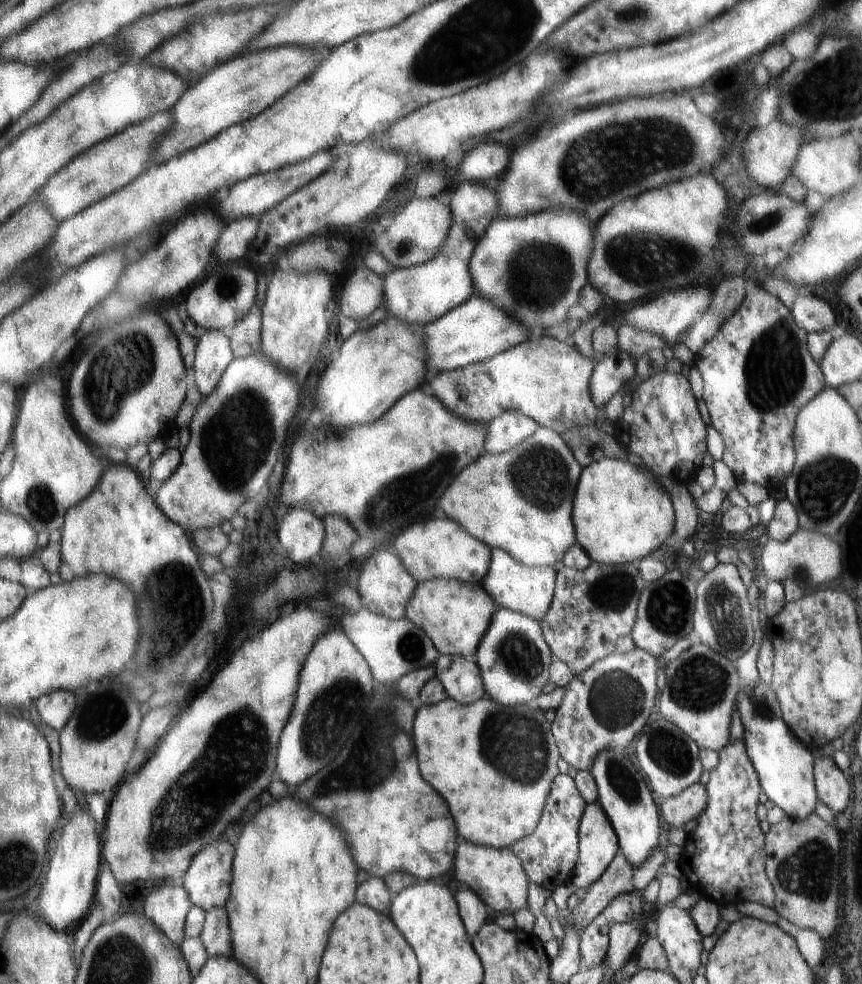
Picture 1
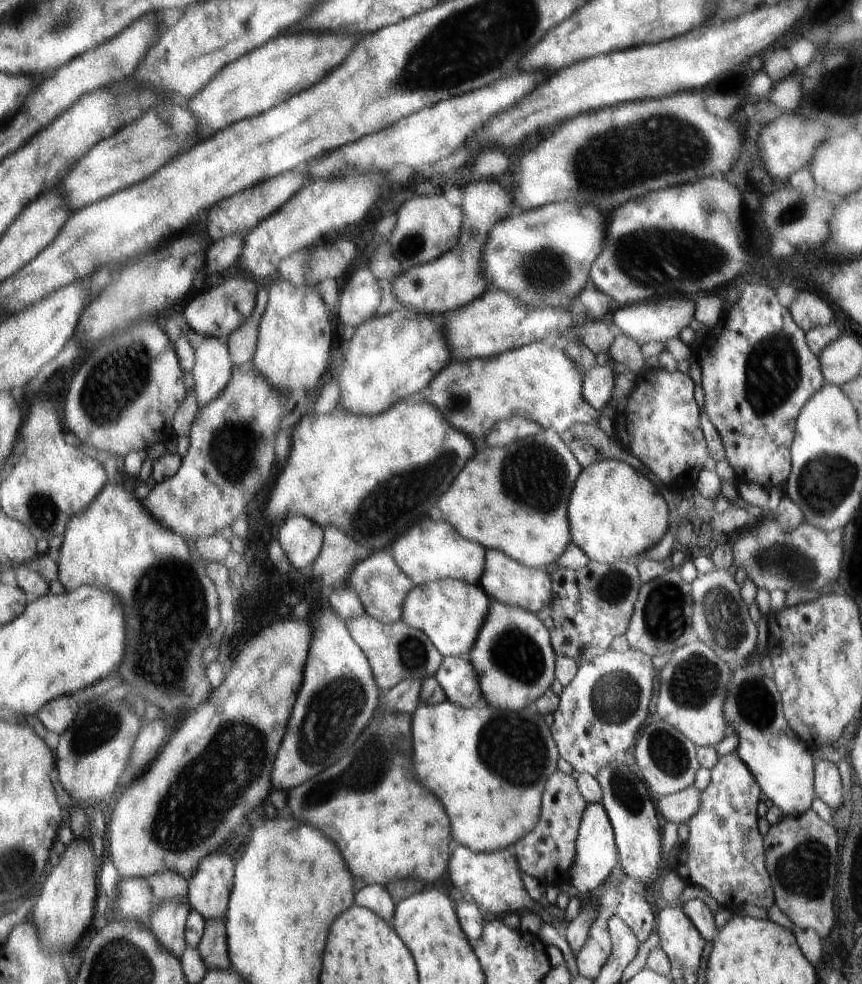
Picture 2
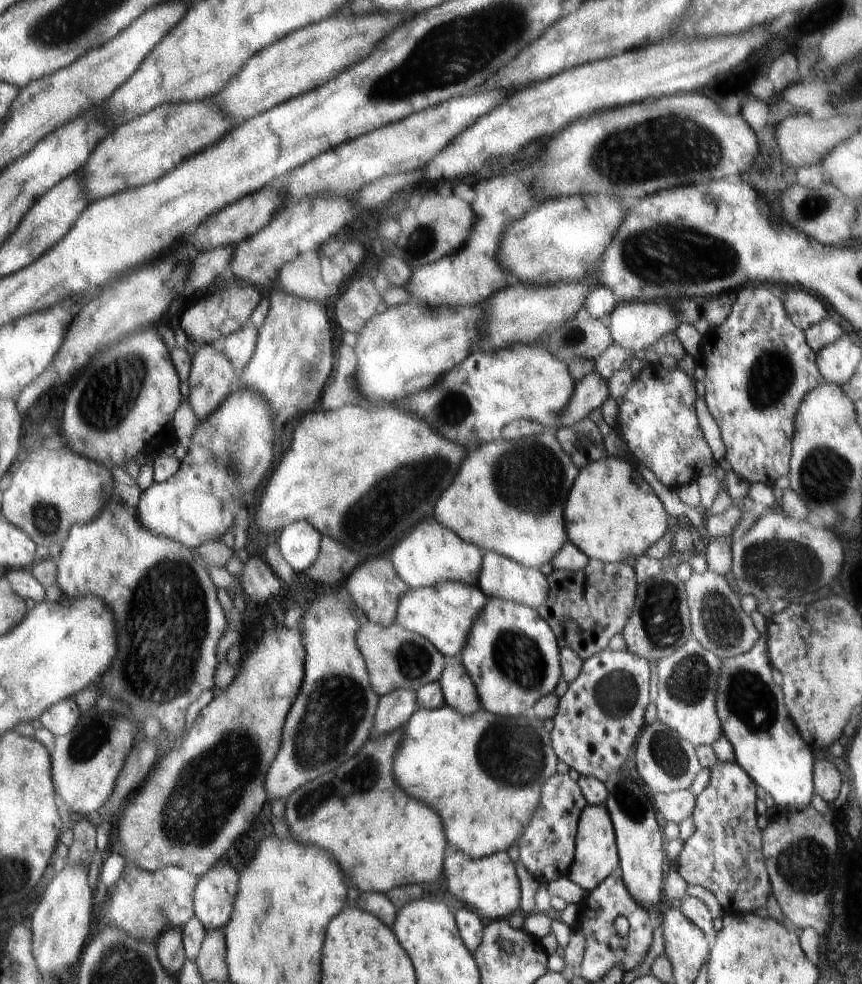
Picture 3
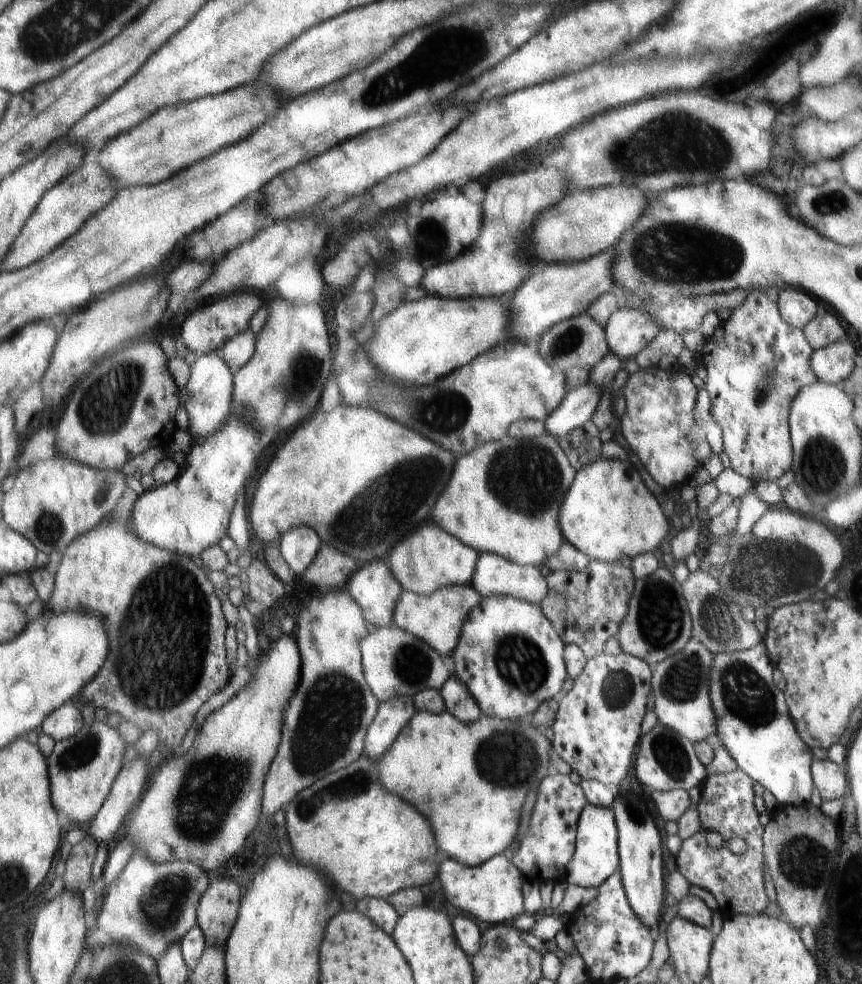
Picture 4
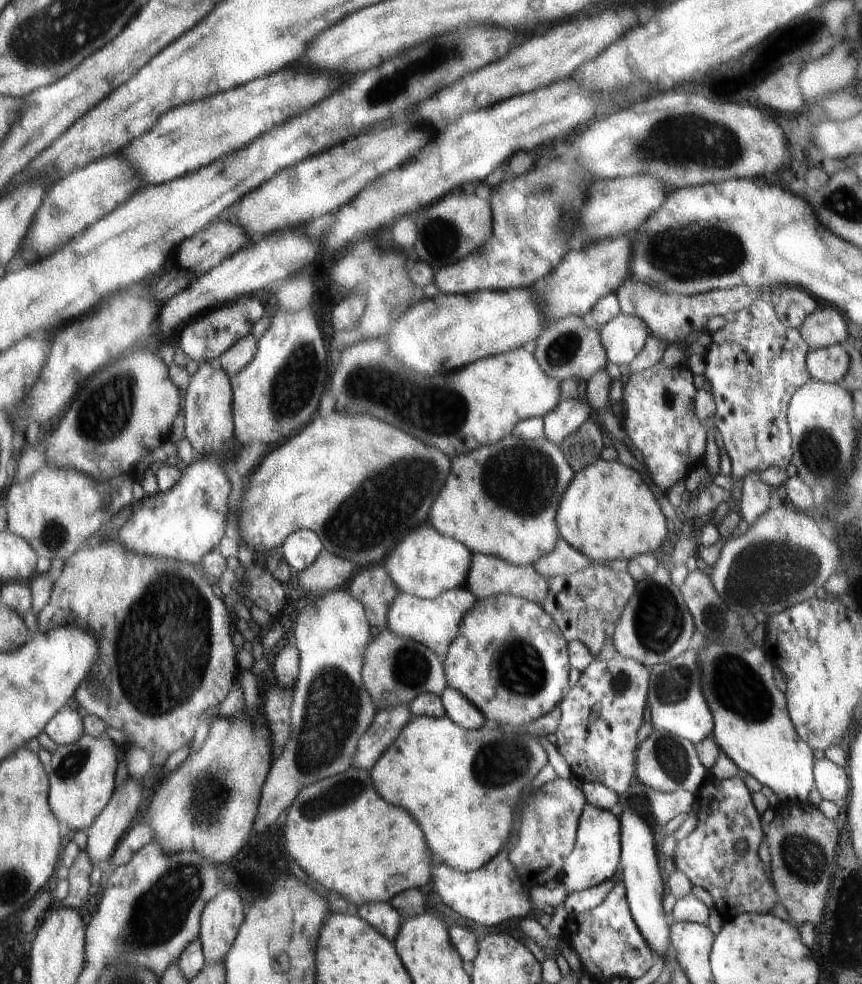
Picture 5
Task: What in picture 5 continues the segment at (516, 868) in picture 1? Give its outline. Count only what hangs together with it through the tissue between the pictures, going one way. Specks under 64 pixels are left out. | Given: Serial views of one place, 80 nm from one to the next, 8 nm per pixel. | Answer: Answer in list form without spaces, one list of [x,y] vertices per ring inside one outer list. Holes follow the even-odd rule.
[[[502,848],[492,861],[473,873],[465,873],[449,865],[438,864],[434,868],[435,892],[448,908],[452,908],[466,920],[472,920],[482,926],[498,926],[504,920],[528,916],[532,904],[522,888],[523,882],[518,876],[517,870],[508,860],[508,852],[507,848]]]

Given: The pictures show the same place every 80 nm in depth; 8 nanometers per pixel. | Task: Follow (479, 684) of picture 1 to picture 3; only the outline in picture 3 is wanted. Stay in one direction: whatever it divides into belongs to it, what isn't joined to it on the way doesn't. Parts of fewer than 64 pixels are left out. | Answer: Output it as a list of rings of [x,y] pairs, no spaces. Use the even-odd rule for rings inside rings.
[[[444,663],[443,673],[438,681],[444,691],[445,704],[455,711],[472,717],[482,708],[477,687],[461,664],[448,666]]]

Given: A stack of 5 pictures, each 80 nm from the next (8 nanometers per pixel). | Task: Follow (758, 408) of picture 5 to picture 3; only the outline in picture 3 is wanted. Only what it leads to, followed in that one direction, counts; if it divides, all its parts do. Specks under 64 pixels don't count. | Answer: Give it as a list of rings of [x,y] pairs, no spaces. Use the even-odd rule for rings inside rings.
[[[766,285],[744,286],[736,291],[731,312],[723,323],[702,335],[700,363],[705,368],[705,398],[725,444],[730,470],[749,484],[761,482],[774,488],[778,478],[789,474],[794,415],[802,399],[826,380],[817,367],[817,353],[808,343],[805,331],[786,314],[784,303]]]

